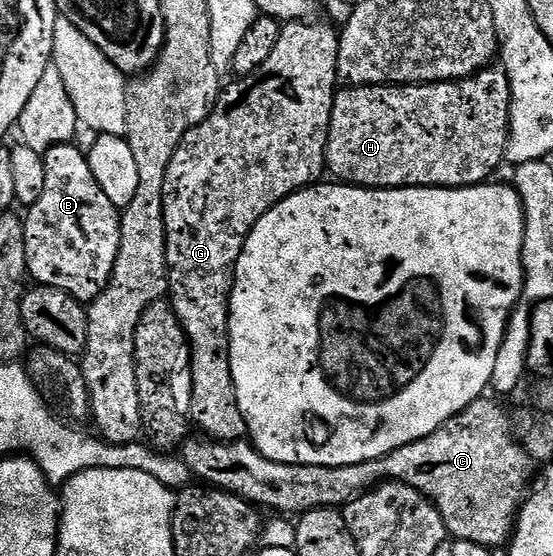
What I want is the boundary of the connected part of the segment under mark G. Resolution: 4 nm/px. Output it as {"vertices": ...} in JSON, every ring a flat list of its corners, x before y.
{"vertices":[[292,20,282,25,277,46,273,46,265,66,236,79,236,84,228,88,226,85,220,91,215,109,205,122,185,134,165,174,163,213,167,235,169,303,191,347,191,423,203,431,200,433,204,437,214,441,247,436,247,423,241,414,241,406,237,406,229,362,231,285,235,282,235,267,243,253,247,235,273,206,303,188,312,187,322,177,319,175,324,175,327,166,327,131,331,125,339,80,339,32,327,24,315,23]]}

